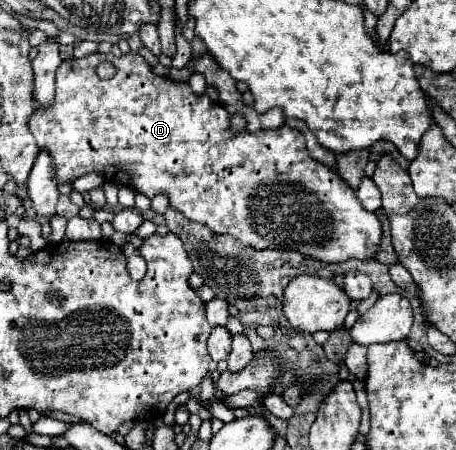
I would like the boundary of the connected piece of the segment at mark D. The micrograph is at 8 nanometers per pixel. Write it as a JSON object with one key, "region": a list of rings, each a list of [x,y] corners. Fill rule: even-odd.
{"region":[[[92,53],[84,59],[70,59],[70,61],[62,61],[62,65],[56,71],[56,99],[54,105],[50,109],[36,109],[34,115],[30,117],[30,133],[36,137],[38,147],[40,149],[48,149],[54,165],[56,165],[56,175],[58,181],[74,181],[76,177],[96,171],[98,175],[102,175],[108,183],[116,183],[116,185],[126,185],[132,187],[140,193],[144,193],[146,197],[154,197],[158,193],[166,195],[170,199],[172,209],[184,213],[190,221],[198,221],[204,223],[208,227],[212,227],[212,231],[216,233],[226,233],[236,237],[240,243],[256,247],[256,249],[272,249],[272,247],[280,247],[280,249],[292,249],[292,251],[300,251],[304,255],[310,255],[314,259],[320,259],[324,263],[342,263],[348,259],[372,259],[378,245],[380,245],[380,237],[382,237],[382,227],[380,221],[374,213],[368,213],[360,207],[360,201],[356,199],[354,191],[346,185],[346,181],[332,171],[330,167],[314,161],[308,155],[306,149],[306,141],[304,135],[288,125],[276,129],[276,131],[256,131],[256,133],[232,133],[230,129],[230,115],[228,111],[224,111],[224,107],[220,107],[218,103],[212,103],[206,95],[196,97],[190,89],[188,83],[172,83],[166,77],[156,77],[152,73],[152,67],[138,55],[138,53],[130,53],[130,55],[122,55],[122,57],[114,57],[112,53],[102,55],[102,53]],[[100,61],[110,61],[116,67],[116,75],[112,79],[100,79],[96,75],[96,67]]]}

